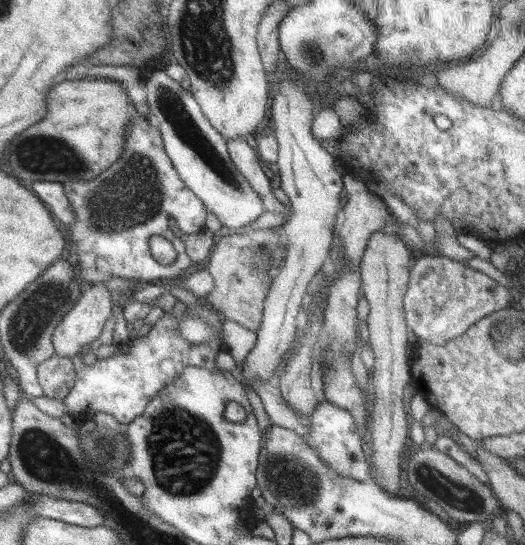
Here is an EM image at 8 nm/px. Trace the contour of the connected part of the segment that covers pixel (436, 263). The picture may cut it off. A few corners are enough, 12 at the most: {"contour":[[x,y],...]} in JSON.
{"contour":[[415,256],[403,296],[417,340],[445,344],[509,292],[443,256]]}

